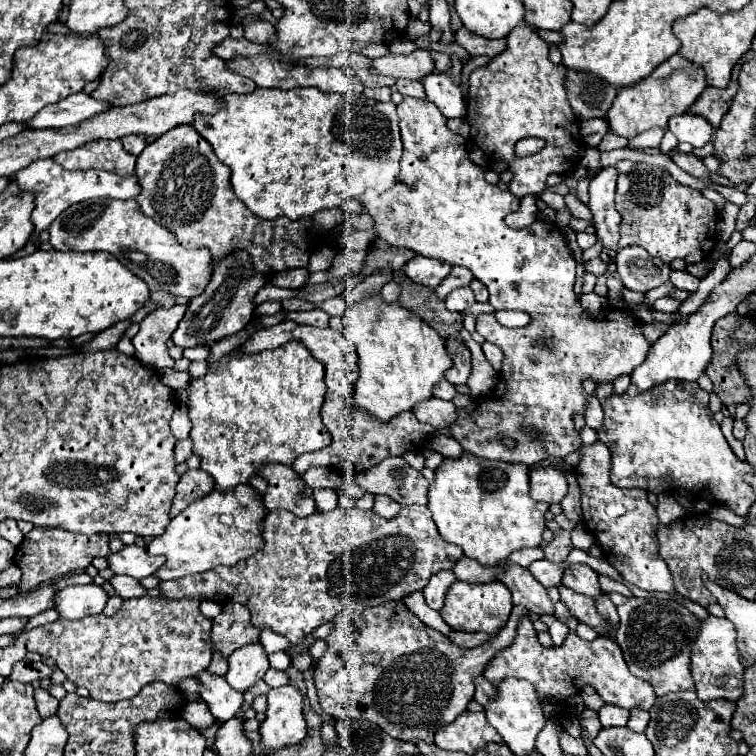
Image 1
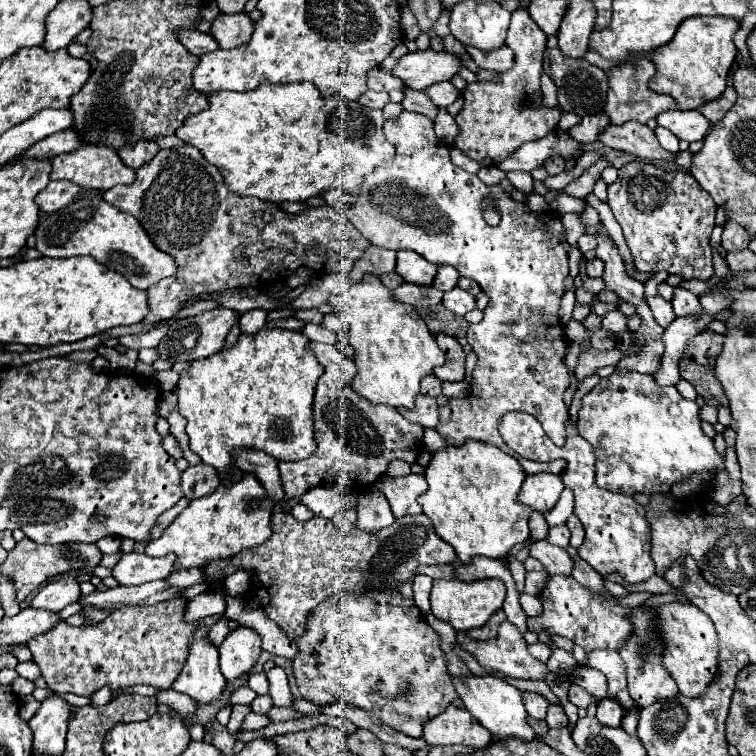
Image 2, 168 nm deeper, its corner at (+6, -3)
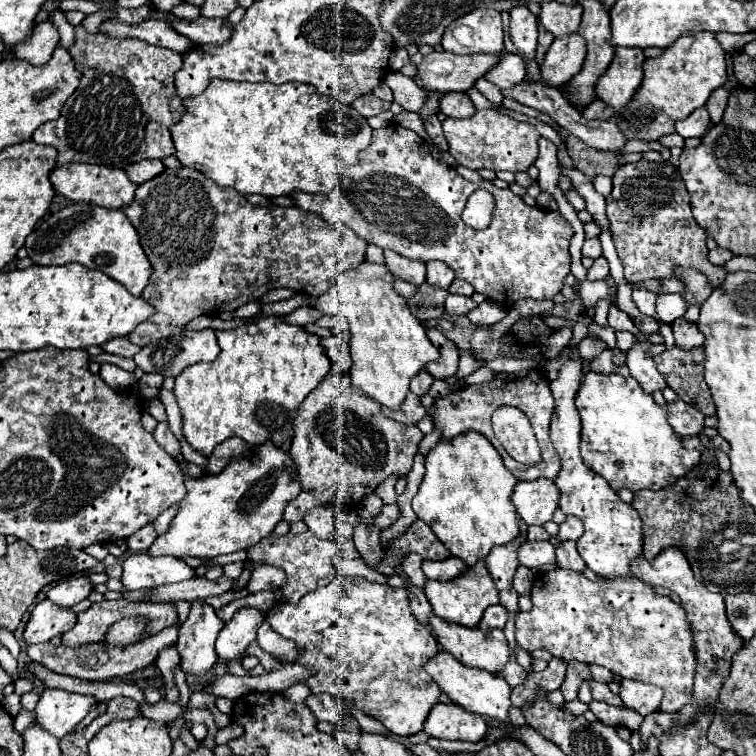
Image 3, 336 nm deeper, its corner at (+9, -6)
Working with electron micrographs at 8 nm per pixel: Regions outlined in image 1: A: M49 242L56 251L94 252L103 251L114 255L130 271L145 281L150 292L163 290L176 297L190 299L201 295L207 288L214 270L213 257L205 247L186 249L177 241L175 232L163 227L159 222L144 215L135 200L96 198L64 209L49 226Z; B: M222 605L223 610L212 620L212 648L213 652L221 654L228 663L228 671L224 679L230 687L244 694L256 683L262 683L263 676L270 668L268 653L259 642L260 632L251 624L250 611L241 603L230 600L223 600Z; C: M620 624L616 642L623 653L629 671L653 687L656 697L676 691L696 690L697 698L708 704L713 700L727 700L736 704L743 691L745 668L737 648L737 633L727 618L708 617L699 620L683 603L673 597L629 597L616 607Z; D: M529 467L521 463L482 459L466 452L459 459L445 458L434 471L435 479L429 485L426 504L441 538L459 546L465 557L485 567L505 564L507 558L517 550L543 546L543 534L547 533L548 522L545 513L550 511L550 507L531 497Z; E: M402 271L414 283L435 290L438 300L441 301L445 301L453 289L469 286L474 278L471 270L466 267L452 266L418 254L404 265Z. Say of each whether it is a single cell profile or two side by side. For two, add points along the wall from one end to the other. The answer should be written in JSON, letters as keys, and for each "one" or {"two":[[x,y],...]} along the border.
{"A":"one","B":{"two":[[258,642],[245,644],[237,648],[226,660]]},"C":{"two":[[701,620],[699,631],[691,647],[690,656],[690,669],[696,689]]},"D":"one","E":{"two":[[452,266],[448,274],[433,289]]}}

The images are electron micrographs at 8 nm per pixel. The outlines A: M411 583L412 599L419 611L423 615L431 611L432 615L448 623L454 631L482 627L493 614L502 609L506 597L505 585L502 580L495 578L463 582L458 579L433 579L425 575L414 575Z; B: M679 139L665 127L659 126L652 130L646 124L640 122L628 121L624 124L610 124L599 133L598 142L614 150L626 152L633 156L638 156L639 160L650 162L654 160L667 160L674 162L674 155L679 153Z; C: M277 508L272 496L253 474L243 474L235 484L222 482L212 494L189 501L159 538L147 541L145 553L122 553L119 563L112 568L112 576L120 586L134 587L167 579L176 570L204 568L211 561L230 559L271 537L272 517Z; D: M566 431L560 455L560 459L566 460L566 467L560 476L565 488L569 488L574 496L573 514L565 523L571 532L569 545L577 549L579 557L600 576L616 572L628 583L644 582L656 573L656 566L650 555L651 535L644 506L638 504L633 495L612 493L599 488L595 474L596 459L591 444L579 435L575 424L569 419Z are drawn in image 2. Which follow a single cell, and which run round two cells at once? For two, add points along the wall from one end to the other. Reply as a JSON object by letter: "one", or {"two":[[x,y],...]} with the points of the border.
{"A":{"two":[[434,579],[429,592],[430,610]]},"B":{"two":[[654,130],[658,143],[673,155]]},"C":{"two":[[144,553],[152,557],[158,557],[172,552],[175,555],[177,569]]},"D":{"two":[[573,513],[580,521],[584,531],[582,542],[578,548]]}}

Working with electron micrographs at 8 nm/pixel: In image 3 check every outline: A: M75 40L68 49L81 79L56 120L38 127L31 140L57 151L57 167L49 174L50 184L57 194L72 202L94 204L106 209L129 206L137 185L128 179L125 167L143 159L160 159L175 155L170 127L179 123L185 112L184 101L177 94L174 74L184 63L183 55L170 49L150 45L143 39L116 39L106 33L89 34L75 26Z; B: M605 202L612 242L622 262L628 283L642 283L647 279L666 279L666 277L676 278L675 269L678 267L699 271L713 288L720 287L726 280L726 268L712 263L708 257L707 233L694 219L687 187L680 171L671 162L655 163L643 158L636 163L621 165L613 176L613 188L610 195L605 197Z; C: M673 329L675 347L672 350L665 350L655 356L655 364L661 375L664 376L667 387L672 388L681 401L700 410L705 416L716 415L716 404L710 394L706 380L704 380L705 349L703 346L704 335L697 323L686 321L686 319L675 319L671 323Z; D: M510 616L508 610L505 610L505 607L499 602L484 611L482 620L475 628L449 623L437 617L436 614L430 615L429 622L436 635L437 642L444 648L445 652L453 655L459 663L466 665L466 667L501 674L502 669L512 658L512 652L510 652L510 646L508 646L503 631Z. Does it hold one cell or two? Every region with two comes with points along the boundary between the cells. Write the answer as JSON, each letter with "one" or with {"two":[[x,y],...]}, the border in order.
{"A":{"two":[[57,164],[74,161],[116,166],[124,170]]},"B":"one","C":{"two":[[675,346],[687,349],[694,346],[702,346]]},"D":{"two":[[477,626],[483,631],[495,627],[502,629]]}}

